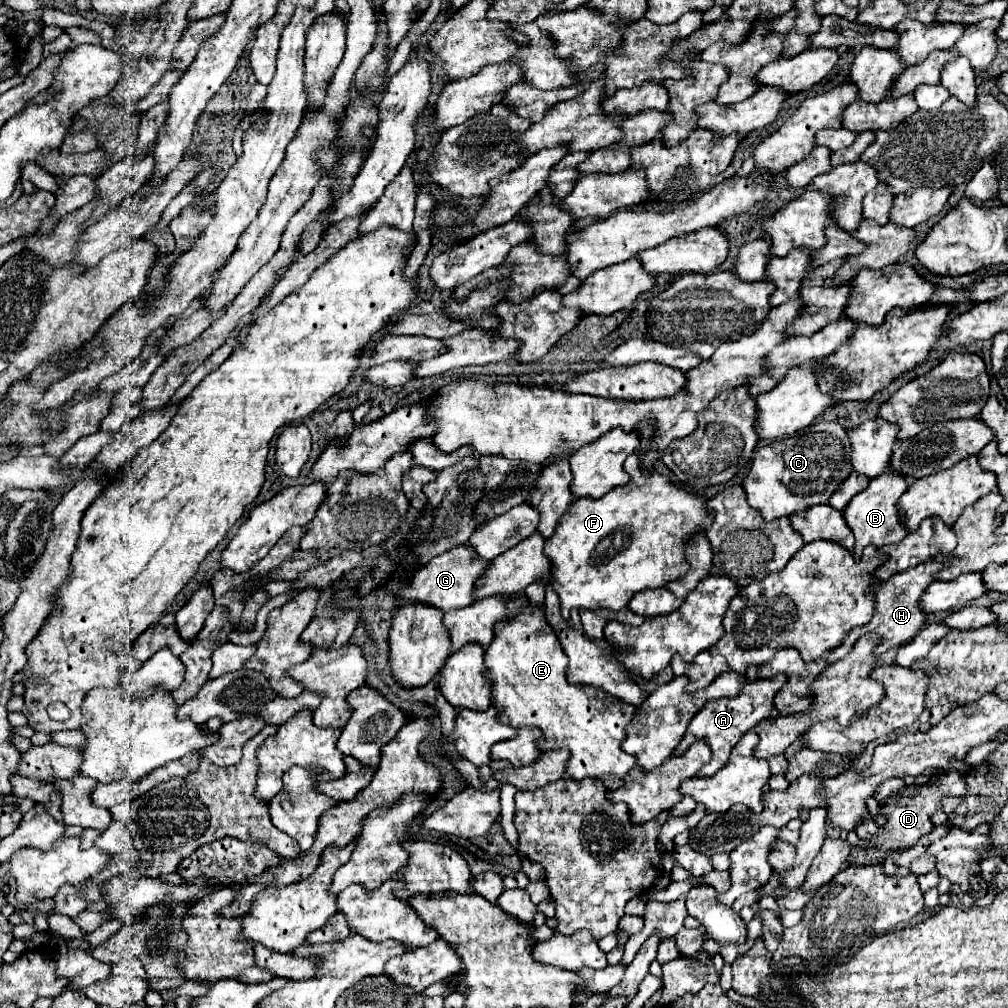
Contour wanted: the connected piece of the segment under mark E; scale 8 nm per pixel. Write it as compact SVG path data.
M526 608L526 612L522 612L514 620L498 624L494 640L488 646L484 660L488 668L488 678L494 684L494 690L492 690L494 706L500 712L502 724L510 724L512 728L538 726L544 732L544 736L538 740L542 750L568 750L570 752L566 772L572 780L598 778L606 784L608 790L622 788L624 776L628 774L632 766L636 766L636 758L622 750L622 742L626 740L626 726L632 722L636 708L630 704L622 704L622 700L614 700L612 696L606 696L606 692L594 686L570 684L566 680L568 656L562 652L562 646L558 644L558 638L554 636L552 628L544 620L542 610Z

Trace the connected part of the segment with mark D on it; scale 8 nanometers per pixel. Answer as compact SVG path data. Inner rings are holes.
M968 766L968 770L964 772L956 772L956 770L946 770L942 772L939 777L932 776L928 784L922 784L922 786L906 786L900 794L896 796L890 796L886 800L886 806L882 810L882 814L888 816L888 822L886 826L880 826L880 834L876 838L878 846L876 848L870 848L868 852L860 854L858 858L852 860L852 864L880 864L884 862L886 854L892 852L892 850L904 850L904 848L910 848L914 846L922 836L930 834L932 832L932 816L934 812L940 808L942 804L942 798L944 796L956 796L956 798L964 798L966 792L968 792L968 784L966 784L966 778L974 774L974 768Z

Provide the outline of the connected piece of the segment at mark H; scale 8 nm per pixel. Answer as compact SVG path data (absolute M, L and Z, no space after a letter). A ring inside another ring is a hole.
M928 560L926 564L918 564L918 568L898 572L890 580L882 582L882 588L878 588L878 604L874 610L874 618L868 624L868 632L874 632L882 638L878 646L880 650L876 654L882 654L890 648L898 648L910 642L920 632L920 628L926 622L926 612L922 608L922 594L936 580L936 574L940 572L940 568L942 568L940 562Z

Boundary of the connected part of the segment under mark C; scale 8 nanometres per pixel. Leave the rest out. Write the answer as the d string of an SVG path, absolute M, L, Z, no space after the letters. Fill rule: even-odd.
M816 422L796 436L760 446L746 476L748 504L756 508L766 522L792 516L814 504L826 504L852 474L850 448L848 430L838 422Z

